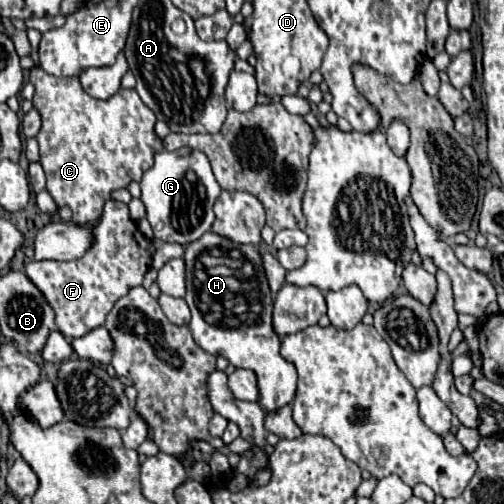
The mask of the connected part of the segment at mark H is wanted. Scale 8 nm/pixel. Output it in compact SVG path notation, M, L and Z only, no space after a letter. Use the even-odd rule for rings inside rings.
M207 231L201 239L197 239L197 241L193 241L193 243L187 245L187 249L185 249L185 265L187 265L187 295L185 295L185 301L187 301L187 305L189 305L189 309L191 309L191 315L193 315L193 319L191 319L191 323L189 323L189 329L191 329L191 333L193 333L195 343L197 343L201 349L205 349L207 353L225 357L225 359L227 359L231 365L235 365L235 367L255 371L257 383L259 383L259 405L261 405L267 413L275 413L275 411L279 411L281 407L291 405L293 399L295 399L295 393L297 393L297 371L295 371L295 365L293 365L293 363L289 363L287 359L283 359L283 357L279 355L279 337L277 337L277 333L271 329L273 301L271 301L269 285L267 285L267 279L265 279L265 273L263 273L263 265L261 265L261 259L259 259L259 249L257 249L255 245L235 245L235 243L229 241L229 239L219 237L219 235L213 233L213 231Z

